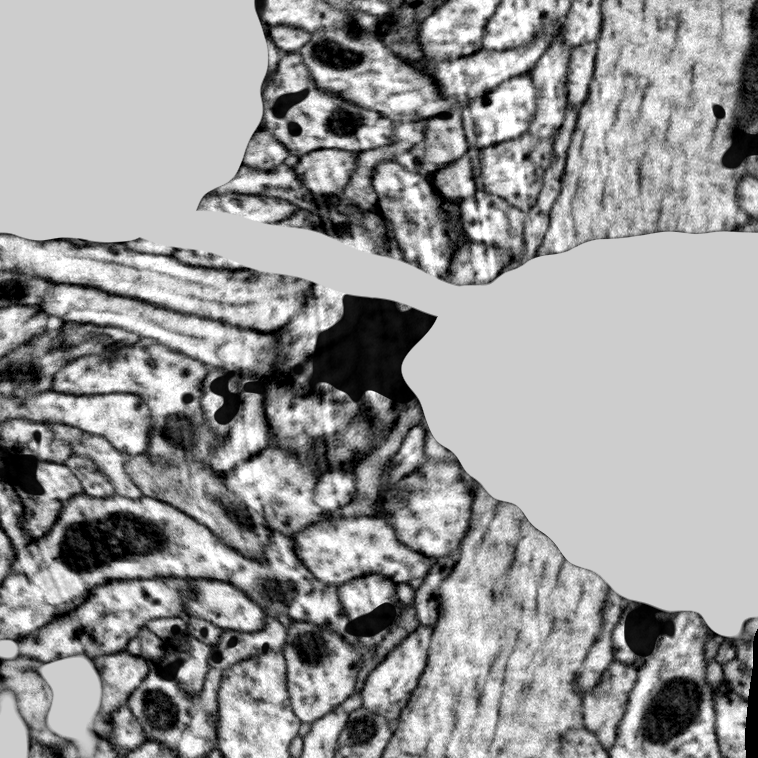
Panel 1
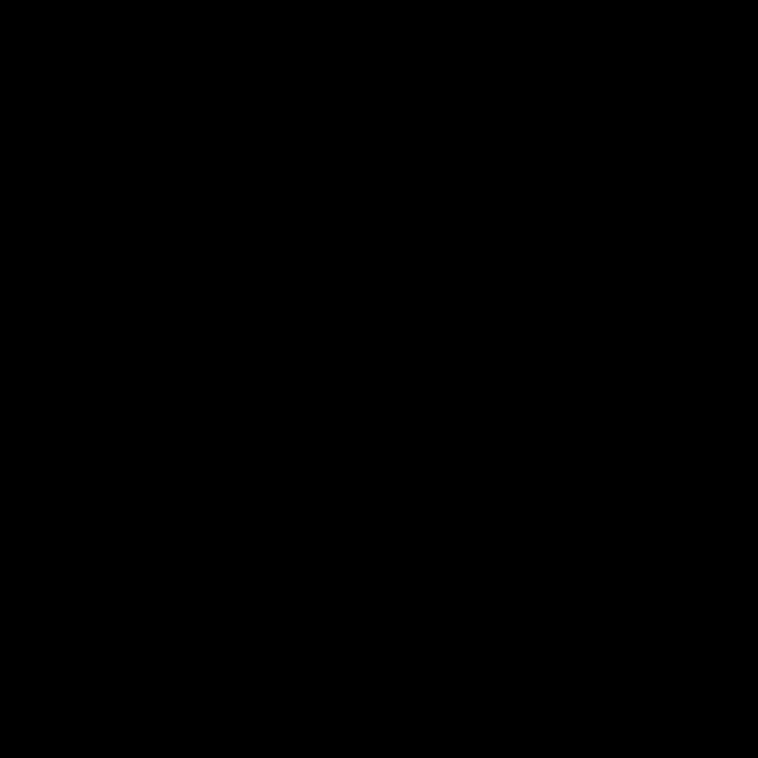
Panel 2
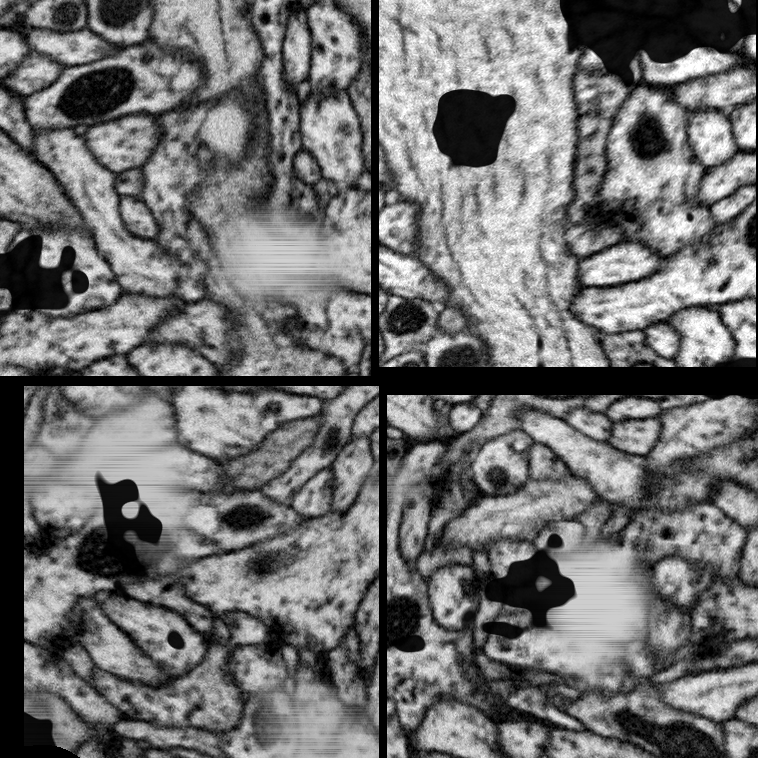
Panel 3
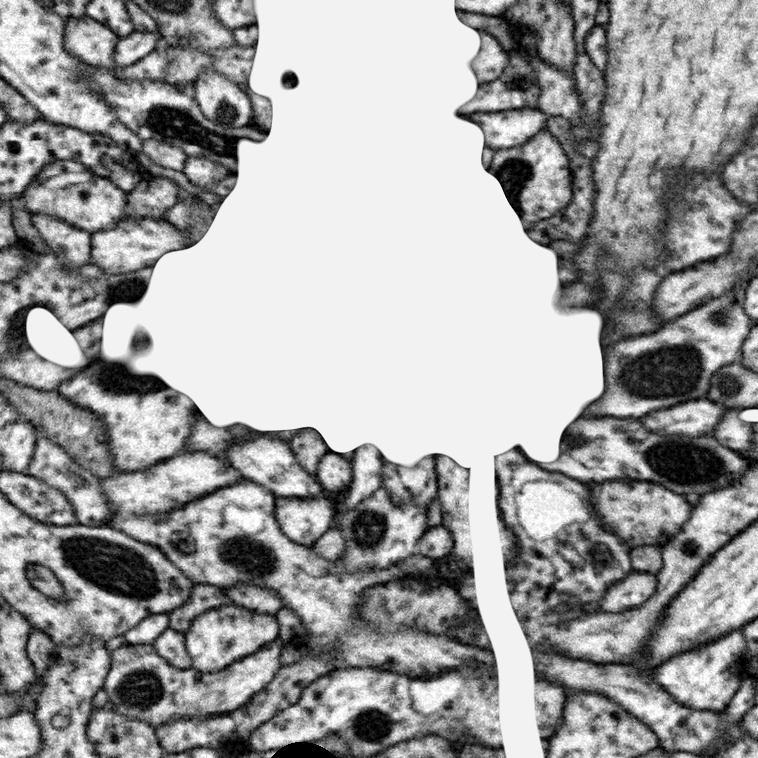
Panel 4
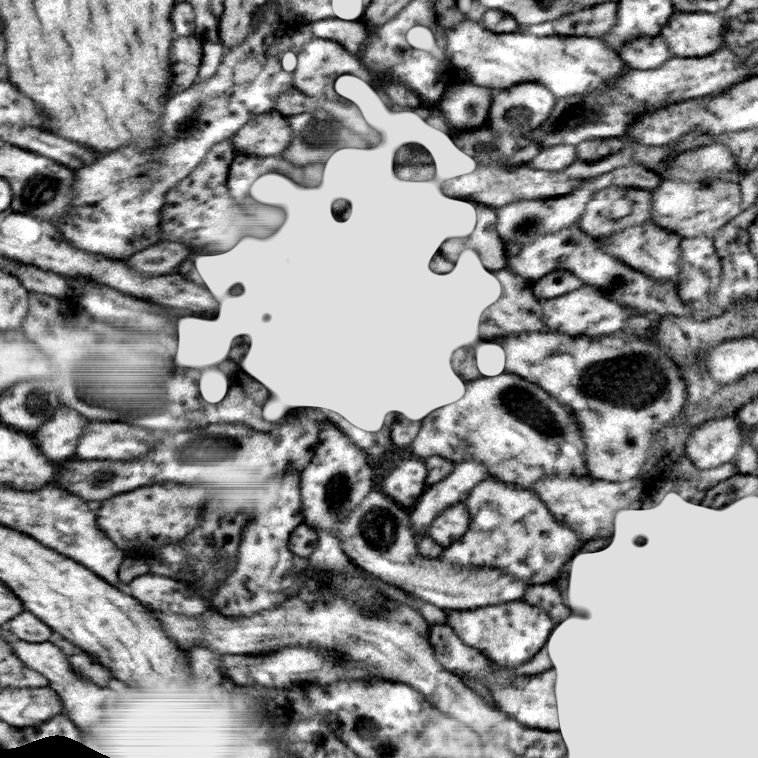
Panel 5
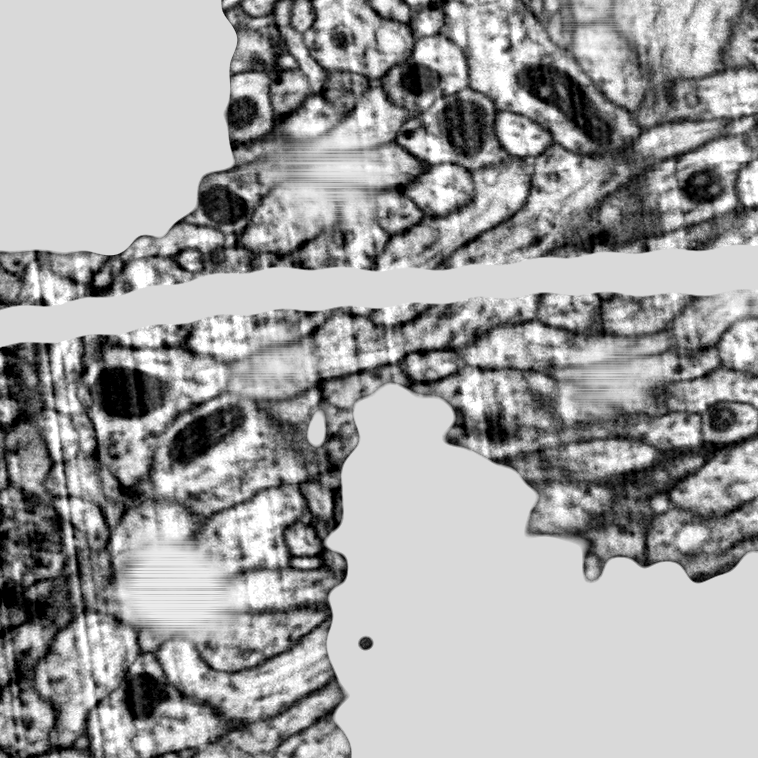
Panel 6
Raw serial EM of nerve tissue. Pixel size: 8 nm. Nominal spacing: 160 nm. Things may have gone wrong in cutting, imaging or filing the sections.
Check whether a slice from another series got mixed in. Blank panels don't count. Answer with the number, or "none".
none

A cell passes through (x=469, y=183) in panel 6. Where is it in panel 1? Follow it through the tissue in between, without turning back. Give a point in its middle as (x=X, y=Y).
(x=507, y=112)

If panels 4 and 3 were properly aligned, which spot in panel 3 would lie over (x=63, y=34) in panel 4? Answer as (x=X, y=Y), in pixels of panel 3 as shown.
(x=684, y=431)

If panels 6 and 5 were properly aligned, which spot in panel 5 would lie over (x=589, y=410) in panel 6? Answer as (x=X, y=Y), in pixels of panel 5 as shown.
(x=171, y=392)

